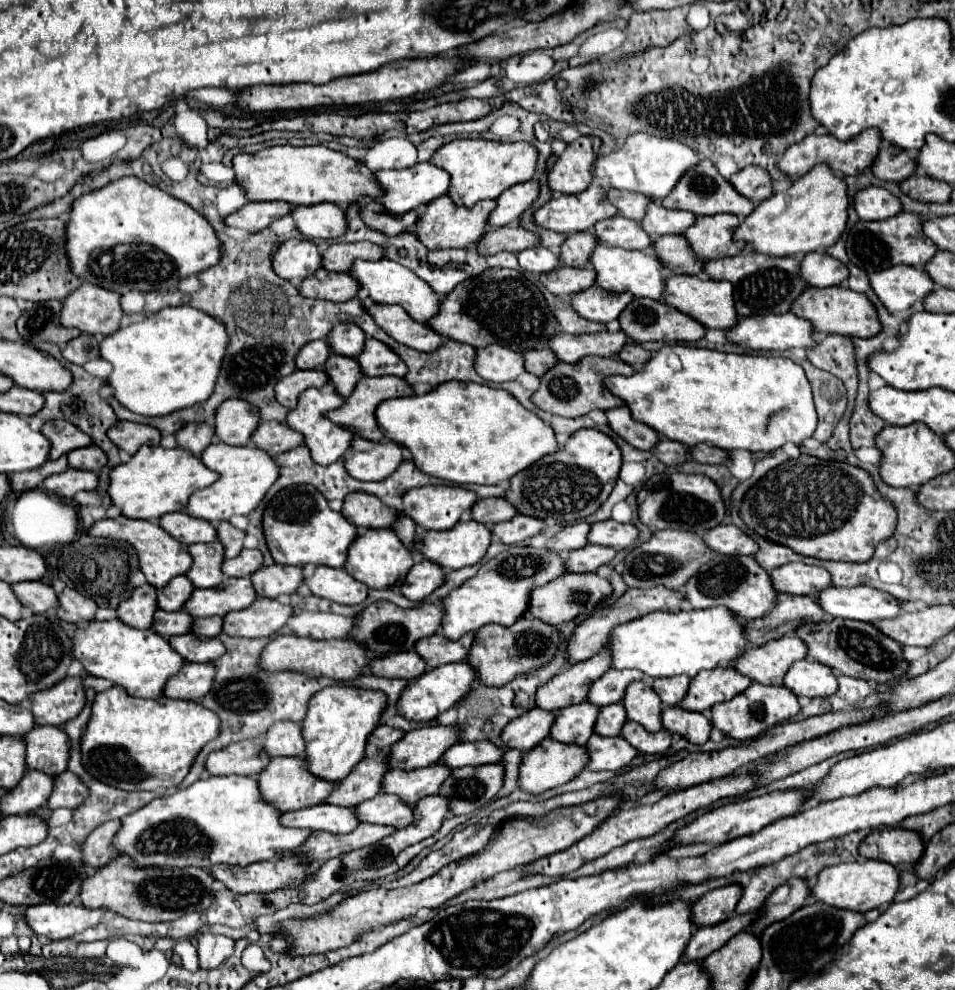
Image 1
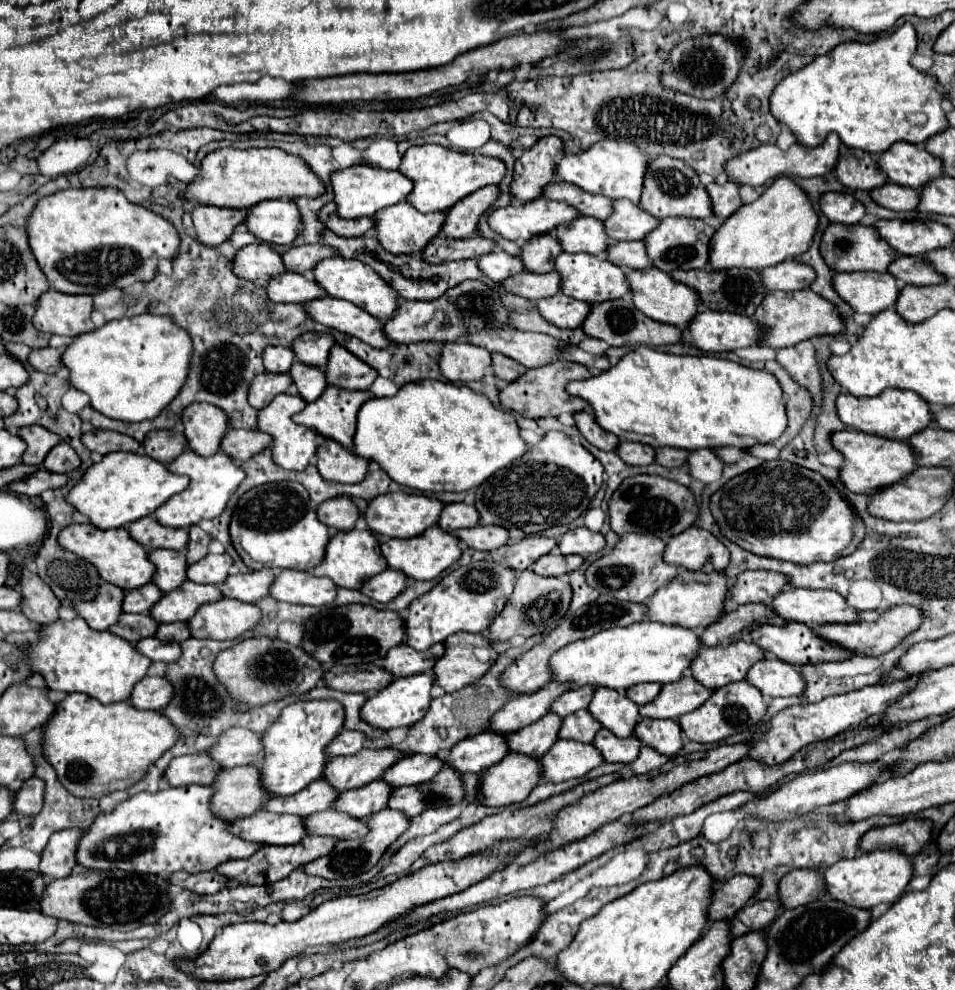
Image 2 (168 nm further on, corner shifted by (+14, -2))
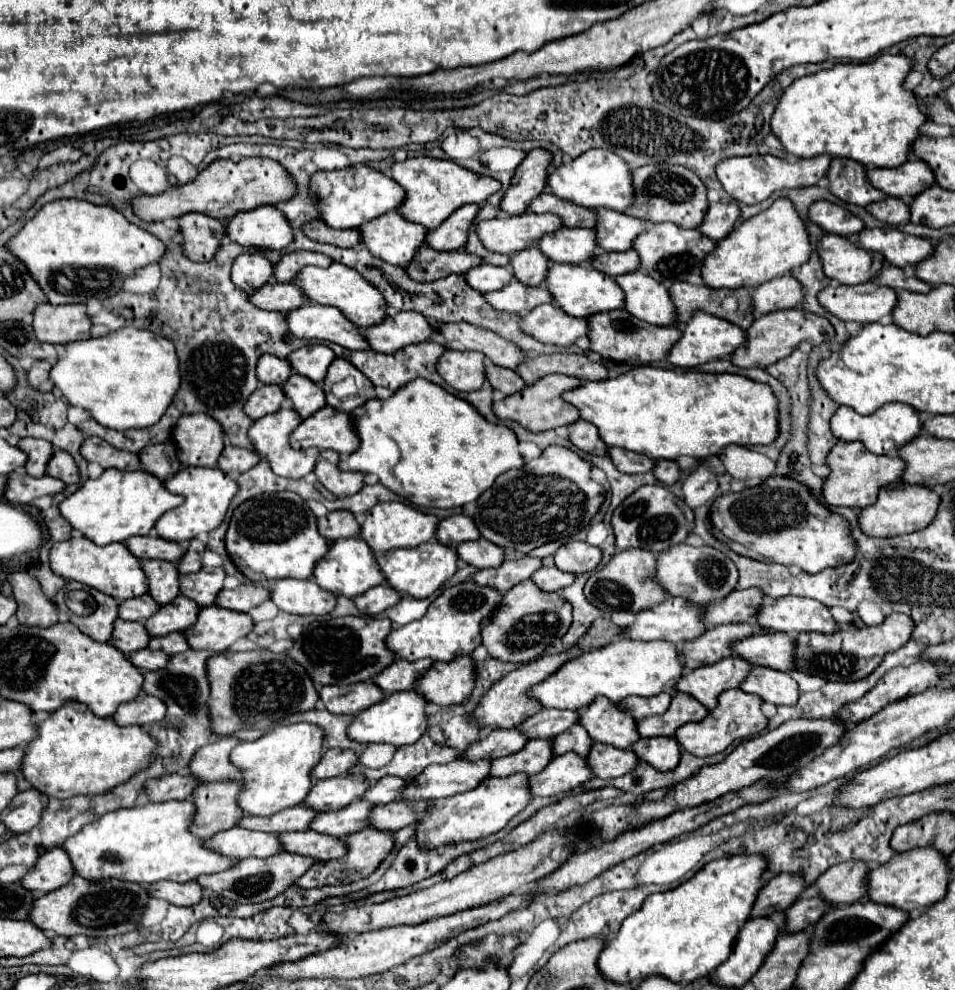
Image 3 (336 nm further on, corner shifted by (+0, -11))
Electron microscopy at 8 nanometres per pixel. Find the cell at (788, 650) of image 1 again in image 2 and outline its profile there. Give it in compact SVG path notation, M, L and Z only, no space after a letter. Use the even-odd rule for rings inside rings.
M736 642L726 648L702 648L692 662L692 676L708 688L720 688L730 682L746 680L748 668L766 658L766 652L754 642Z

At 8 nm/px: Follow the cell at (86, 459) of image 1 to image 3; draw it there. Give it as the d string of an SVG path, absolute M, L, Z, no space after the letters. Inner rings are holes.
M54 451L54 455L50 457L50 461L46 465L46 473L50 477L56 477L56 479L64 481L66 485L80 481L78 467L76 467L74 459L70 457L70 453L66 453L66 451Z

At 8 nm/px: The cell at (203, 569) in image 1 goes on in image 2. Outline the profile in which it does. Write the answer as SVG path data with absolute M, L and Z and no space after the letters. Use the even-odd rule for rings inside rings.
M150 550L150 560L156 564L158 572L154 576L154 584L162 592L172 592L180 584L184 584L188 562L186 552L182 550Z

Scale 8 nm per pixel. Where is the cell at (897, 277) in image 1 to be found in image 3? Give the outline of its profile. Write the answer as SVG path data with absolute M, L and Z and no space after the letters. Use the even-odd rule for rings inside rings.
M874 283L828 285L818 293L818 303L842 321L874 323L890 315L896 305L896 291Z

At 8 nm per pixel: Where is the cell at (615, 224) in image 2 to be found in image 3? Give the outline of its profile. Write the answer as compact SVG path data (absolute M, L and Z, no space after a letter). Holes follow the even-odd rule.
M598 209L596 213L598 213L598 225L594 227L594 231L598 249L602 251L626 251L632 247L634 237L646 229L646 221L628 217L620 211Z

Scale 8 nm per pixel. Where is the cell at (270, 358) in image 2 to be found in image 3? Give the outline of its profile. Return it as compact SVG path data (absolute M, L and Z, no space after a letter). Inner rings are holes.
M262 355L258 359L256 373L258 373L258 381L264 385L272 385L272 383L284 385L292 373L292 367L286 359L278 359L274 355Z

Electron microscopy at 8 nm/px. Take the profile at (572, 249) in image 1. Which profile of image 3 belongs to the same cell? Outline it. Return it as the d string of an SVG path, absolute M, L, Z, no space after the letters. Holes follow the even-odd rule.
M530 247L530 249L518 251L510 257L508 269L512 271L514 279L518 279L520 283L538 287L538 285L542 285L542 281L546 277L548 263L550 261L536 247Z

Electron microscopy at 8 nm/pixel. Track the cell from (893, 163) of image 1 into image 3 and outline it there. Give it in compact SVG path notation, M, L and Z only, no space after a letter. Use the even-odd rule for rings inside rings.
M836 157L830 161L830 169L826 171L828 189L844 203L854 203L866 207L868 203L882 201L886 195L874 189L866 181L866 171L858 161Z

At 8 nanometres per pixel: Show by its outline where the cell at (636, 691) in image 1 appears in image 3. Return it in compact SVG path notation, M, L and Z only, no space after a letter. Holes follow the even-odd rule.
M596 697L588 711L580 711L578 723L588 731L594 743L606 743L618 749L630 749L634 741L638 741L636 721L630 713L618 709L606 697Z

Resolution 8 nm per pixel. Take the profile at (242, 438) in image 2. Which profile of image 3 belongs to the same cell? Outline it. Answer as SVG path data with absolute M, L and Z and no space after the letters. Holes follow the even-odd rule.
M224 447L220 459L218 459L218 469L222 469L224 473L236 477L238 473L244 473L246 469L254 467L258 463L258 455L250 449L242 449L242 447Z

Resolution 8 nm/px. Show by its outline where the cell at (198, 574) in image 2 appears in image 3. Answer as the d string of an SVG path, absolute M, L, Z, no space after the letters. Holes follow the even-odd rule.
M204 567L198 573L180 575L180 593L196 601L200 607L208 607L220 593L224 577L226 573L222 567Z

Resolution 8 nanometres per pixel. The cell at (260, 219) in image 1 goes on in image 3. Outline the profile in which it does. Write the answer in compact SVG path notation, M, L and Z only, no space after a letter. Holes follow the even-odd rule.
M202 213L178 217L178 229L184 237L182 251L190 261L210 261L224 237L224 225Z

